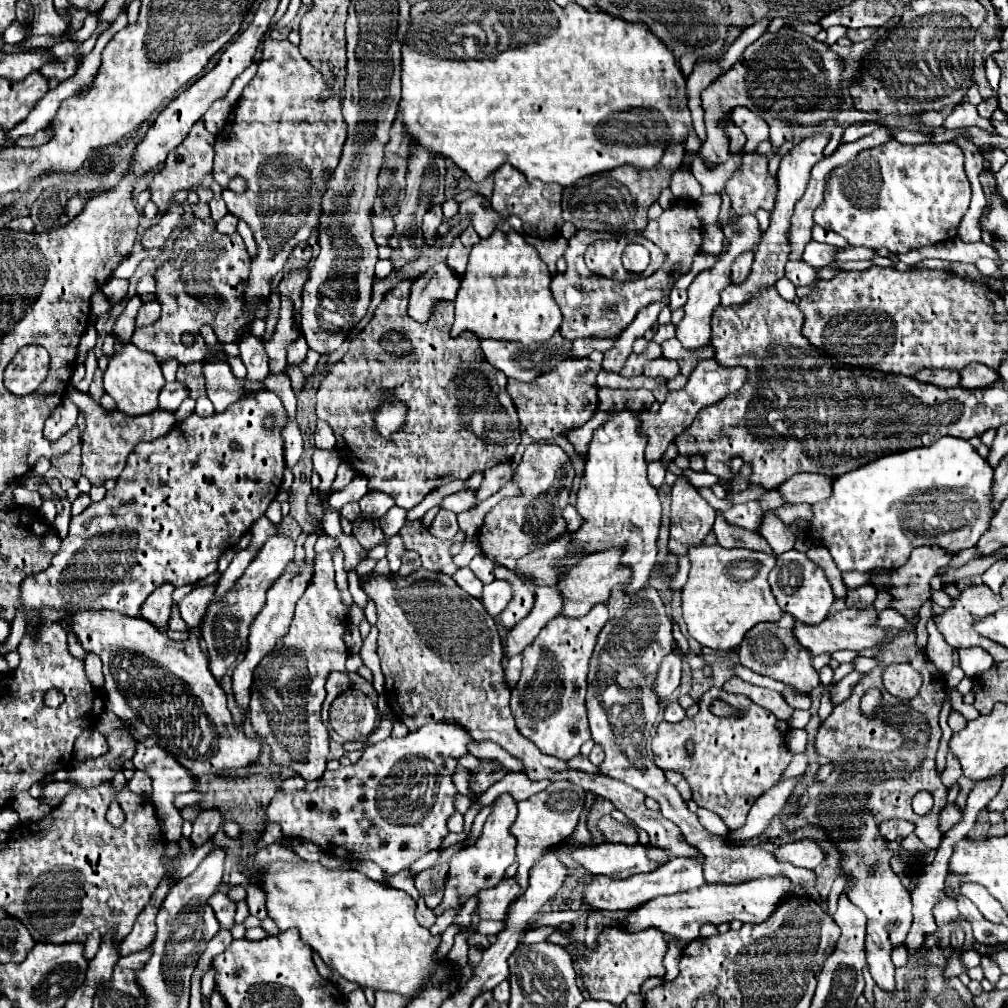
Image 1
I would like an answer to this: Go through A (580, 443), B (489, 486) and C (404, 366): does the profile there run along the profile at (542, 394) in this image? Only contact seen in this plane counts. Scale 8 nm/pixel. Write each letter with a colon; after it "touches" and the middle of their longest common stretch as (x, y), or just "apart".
A: touches (581, 425)
B: apart
C: touches (513, 405)

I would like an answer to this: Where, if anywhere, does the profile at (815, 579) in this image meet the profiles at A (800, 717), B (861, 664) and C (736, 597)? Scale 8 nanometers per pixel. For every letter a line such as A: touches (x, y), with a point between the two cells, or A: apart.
A: apart
B: apart
C: touches (771, 588)

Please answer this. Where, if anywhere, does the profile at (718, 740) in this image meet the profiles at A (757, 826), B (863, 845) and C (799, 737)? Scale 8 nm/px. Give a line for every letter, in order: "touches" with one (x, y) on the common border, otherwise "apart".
A: touches (752, 805)
B: apart
C: touches (786, 744)

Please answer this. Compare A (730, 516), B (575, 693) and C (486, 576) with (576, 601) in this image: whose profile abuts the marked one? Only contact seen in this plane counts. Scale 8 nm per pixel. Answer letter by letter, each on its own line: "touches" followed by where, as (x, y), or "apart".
A: apart
B: touches (582, 615)
C: apart

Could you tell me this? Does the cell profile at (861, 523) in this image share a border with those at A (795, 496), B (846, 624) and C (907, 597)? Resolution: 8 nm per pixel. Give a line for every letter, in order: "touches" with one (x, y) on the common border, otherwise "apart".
A: touches (828, 497)
B: apart
C: touches (921, 546)

